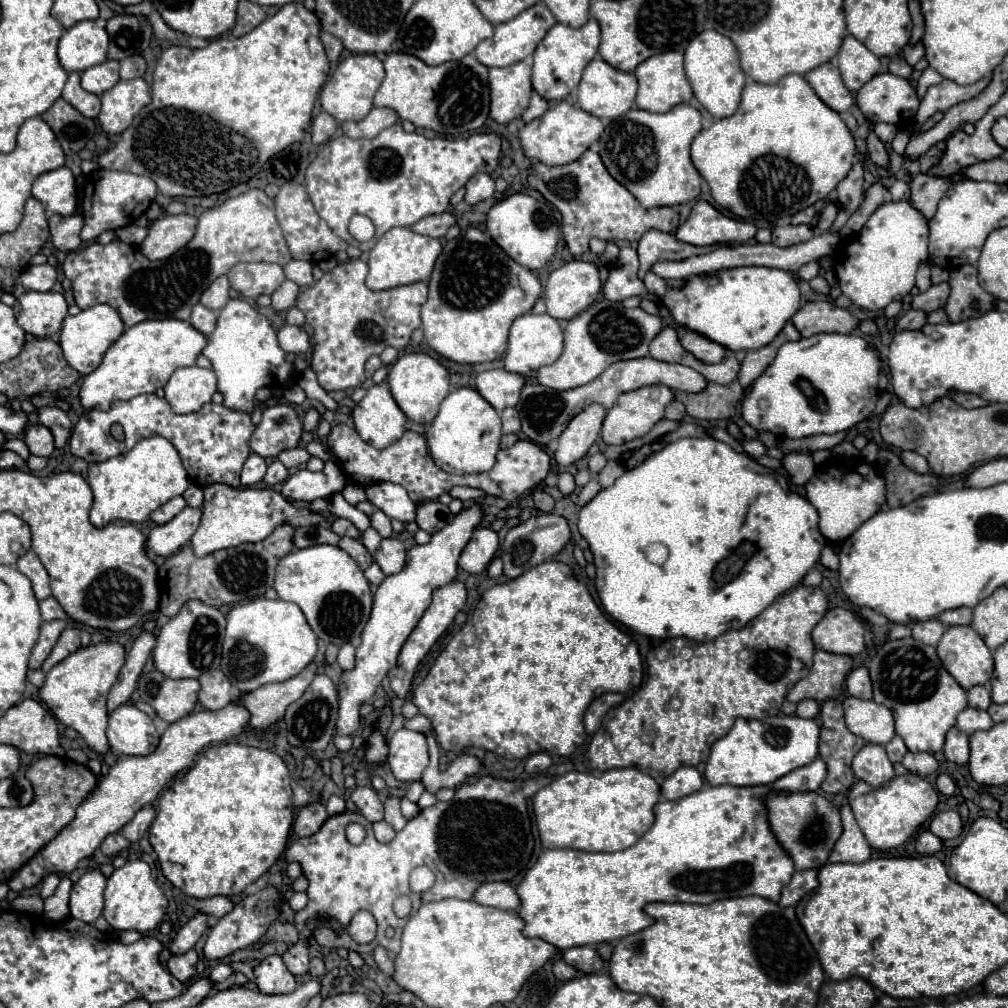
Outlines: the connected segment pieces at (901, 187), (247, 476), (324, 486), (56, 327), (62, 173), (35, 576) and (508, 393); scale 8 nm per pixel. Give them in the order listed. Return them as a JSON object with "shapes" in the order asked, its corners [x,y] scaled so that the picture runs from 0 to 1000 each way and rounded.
{"shapes":[[[[890,179],[884,185],[884,198],[886,200],[894,200],[894,198],[902,198],[902,183],[896,179]]],[[[249,450],[239,466],[239,480],[241,482],[251,482],[255,478],[261,476],[263,472],[263,466],[265,466],[265,458],[261,452],[257,450]]],[[[322,458],[318,468],[309,466],[295,466],[281,478],[279,490],[289,496],[314,496],[314,494],[328,494],[332,488],[342,484],[342,472],[338,464],[330,458]]],[[[25,290],[17,296],[19,323],[37,335],[49,335],[61,327],[66,313],[66,298],[59,290]]],[[[66,165],[41,173],[33,183],[33,194],[51,212],[68,214],[74,210],[74,177]]],[[[29,546],[27,550],[23,550],[23,552],[17,556],[17,565],[31,575],[33,587],[35,587],[35,593],[37,593],[37,595],[43,595],[43,593],[49,593],[49,591],[51,591],[49,569],[47,569],[45,562],[41,560],[41,556],[37,554],[35,548]]],[[[483,367],[471,375],[473,389],[493,407],[497,409],[503,403],[511,403],[515,399],[515,389],[521,377],[515,371],[507,371],[503,367]]]]}

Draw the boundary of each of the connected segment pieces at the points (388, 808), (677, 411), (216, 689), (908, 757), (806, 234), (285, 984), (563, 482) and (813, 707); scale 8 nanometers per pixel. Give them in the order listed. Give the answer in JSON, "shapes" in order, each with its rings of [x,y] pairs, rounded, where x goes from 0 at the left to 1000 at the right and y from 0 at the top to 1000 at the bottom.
{"shapes":[[[[386,790],[382,794],[382,815],[388,817],[392,825],[400,823],[400,819],[404,817],[404,813],[398,808],[398,802],[396,800],[398,800],[398,792],[394,792],[394,790]]],[[[668,397],[660,407],[660,415],[662,417],[680,417],[680,403],[676,399]]],[[[209,665],[209,667],[201,667],[201,671],[197,671],[197,698],[203,704],[219,704],[225,698],[229,698],[231,694],[231,683],[229,677],[221,671],[219,665]]],[[[900,746],[894,756],[902,766],[908,766],[912,770],[922,770],[930,764],[930,754],[922,746]]],[[[777,224],[777,226],[767,226],[767,242],[775,246],[783,246],[789,242],[795,242],[799,238],[805,238],[809,234],[805,224]]],[[[271,946],[253,960],[253,974],[261,986],[287,986],[295,980],[293,968],[285,962],[279,948]]],[[[559,468],[555,472],[555,480],[553,480],[555,488],[557,490],[566,490],[570,486],[570,476],[568,476],[568,470],[566,468]]],[[[795,694],[791,698],[791,706],[789,708],[795,710],[795,712],[809,712],[813,708],[813,696],[809,696],[809,694]]]]}

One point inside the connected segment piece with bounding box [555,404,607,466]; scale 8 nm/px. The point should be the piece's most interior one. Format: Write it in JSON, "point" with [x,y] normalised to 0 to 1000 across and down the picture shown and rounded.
{"point":[577,429]}

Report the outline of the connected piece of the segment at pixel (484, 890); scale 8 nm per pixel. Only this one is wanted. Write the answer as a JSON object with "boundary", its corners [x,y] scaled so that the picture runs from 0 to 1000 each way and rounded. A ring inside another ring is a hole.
{"boundary":[[[487,875],[487,877],[477,877],[469,889],[471,895],[481,897],[481,899],[491,899],[497,903],[513,905],[517,901],[517,891],[511,885],[511,881],[503,875]]]}

